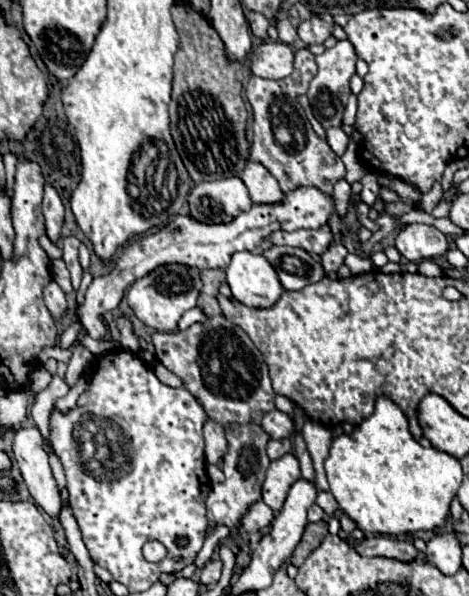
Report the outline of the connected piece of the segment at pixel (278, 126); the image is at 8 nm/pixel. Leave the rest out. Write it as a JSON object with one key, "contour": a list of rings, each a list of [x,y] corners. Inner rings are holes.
{"contour":[[[302,47],[296,51],[294,71],[290,77],[282,81],[266,81],[260,77],[250,77],[246,87],[246,97],[254,111],[254,127],[252,127],[254,139],[250,147],[250,159],[262,163],[276,177],[284,193],[292,191],[294,187],[312,185],[330,195],[334,183],[346,175],[342,159],[330,149],[330,145],[324,139],[320,139],[314,133],[302,105],[298,103],[298,97],[308,91],[308,83],[314,77],[314,73],[316,73],[314,55],[310,53],[308,47]]]}

